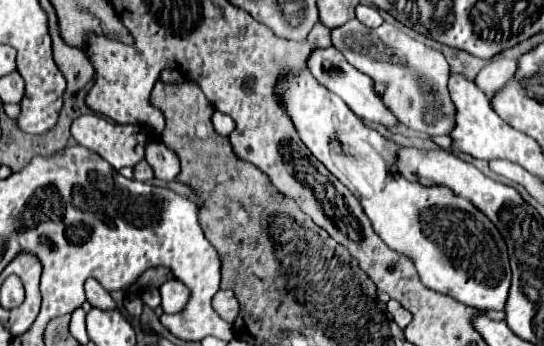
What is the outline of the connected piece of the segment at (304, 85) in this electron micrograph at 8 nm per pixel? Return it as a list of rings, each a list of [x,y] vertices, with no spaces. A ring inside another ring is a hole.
[[[309,71],[281,81],[279,95],[301,141],[359,199],[375,233],[415,263],[425,287],[447,293],[469,307],[503,309],[511,283],[507,247],[495,225],[471,201],[455,197],[443,185],[419,185],[393,173],[395,153],[403,145],[365,125],[345,101],[323,89]],[[431,195],[437,195],[437,205],[431,203]]]

